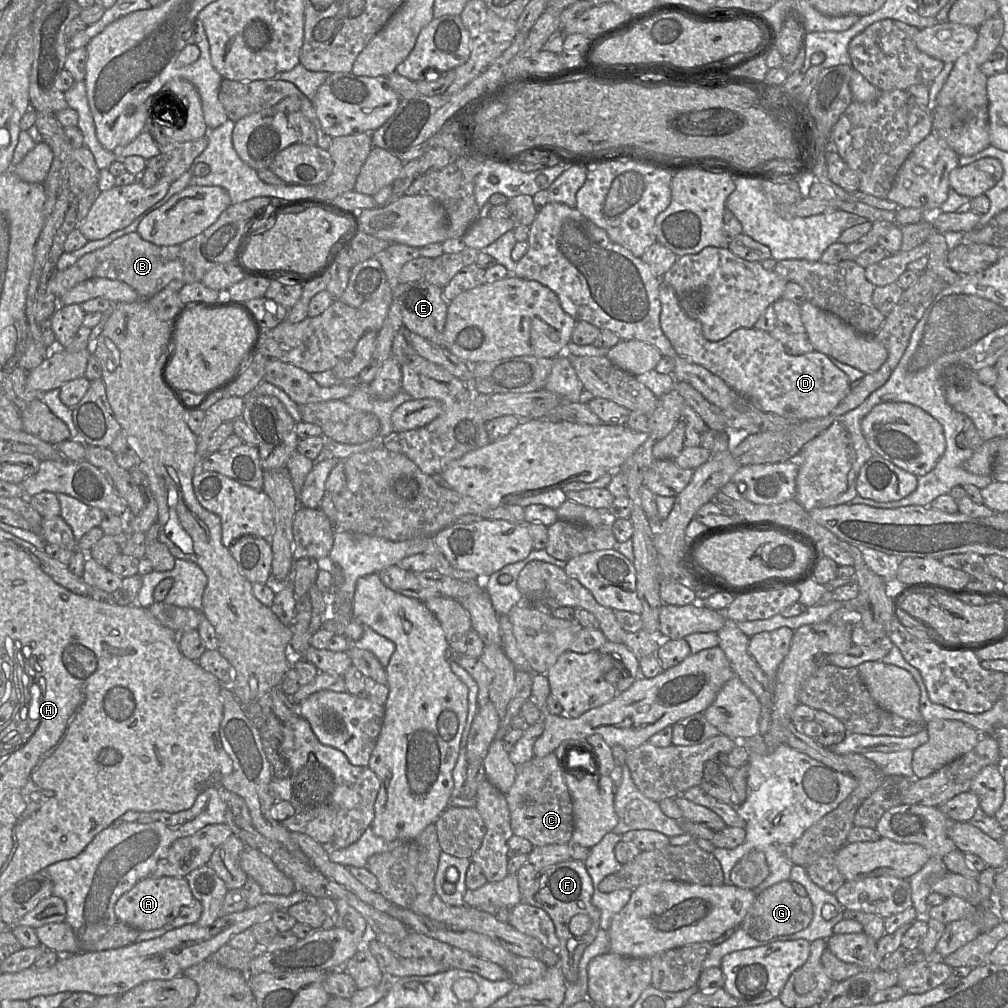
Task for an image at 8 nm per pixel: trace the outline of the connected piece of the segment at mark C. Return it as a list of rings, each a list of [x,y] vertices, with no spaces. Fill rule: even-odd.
[[[557,749],[542,758],[532,758],[516,766],[516,777],[505,793],[513,835],[528,840],[533,847],[569,844],[574,830],[573,802],[563,777],[565,760],[558,759]]]

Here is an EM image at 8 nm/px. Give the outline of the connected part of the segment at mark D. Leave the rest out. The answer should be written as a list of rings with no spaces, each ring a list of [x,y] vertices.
[[[662,281],[659,298],[661,302],[660,327],[676,353],[717,375],[739,395],[763,411],[798,421],[815,419],[829,415],[847,395],[851,381],[832,363],[829,356],[818,351],[797,356],[789,355],[768,332],[755,328],[740,328],[720,341],[708,341],[703,336],[700,322],[685,314],[674,289]]]

